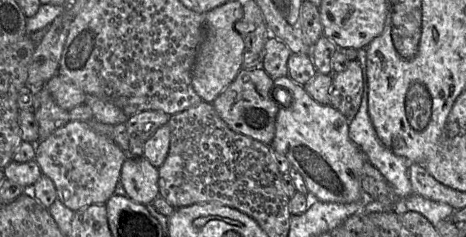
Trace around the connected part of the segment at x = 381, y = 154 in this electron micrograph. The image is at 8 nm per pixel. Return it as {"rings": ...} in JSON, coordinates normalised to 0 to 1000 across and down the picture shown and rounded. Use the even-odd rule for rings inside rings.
{"rings":[[[785,203],[768,207],[766,245],[773,287],[777,295],[779,338],[779,392],[773,435],[773,451],[762,494],[749,511],[747,570],[751,591],[777,637],[788,684],[792,684],[803,709],[807,709],[818,738],[828,755],[833,776],[839,785],[848,823],[858,840],[867,844],[884,819],[884,785],[876,747],[876,709],[880,684],[861,658],[852,658],[828,624],[811,586],[794,494],[790,485],[790,325],[788,325],[788,228]]]}

